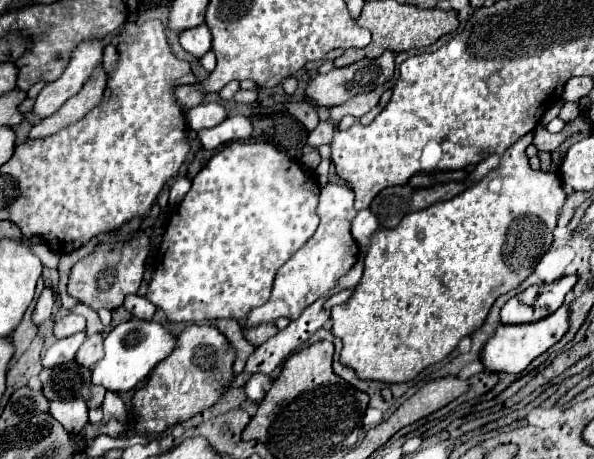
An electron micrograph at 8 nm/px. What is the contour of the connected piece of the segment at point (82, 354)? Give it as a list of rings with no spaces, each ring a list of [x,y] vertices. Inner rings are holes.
[[[94,334],[94,336],[88,336],[88,340],[80,346],[78,354],[76,354],[76,362],[86,366],[86,368],[92,368],[102,356],[104,356],[104,336],[102,334]]]

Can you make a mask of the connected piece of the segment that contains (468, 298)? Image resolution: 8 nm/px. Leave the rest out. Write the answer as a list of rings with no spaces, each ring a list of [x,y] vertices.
[[[526,134],[512,144],[504,152],[500,166],[466,192],[408,214],[396,228],[374,234],[370,248],[362,252],[364,276],[352,300],[330,310],[332,334],[344,344],[340,362],[350,366],[358,378],[388,384],[412,380],[426,366],[444,360],[464,336],[478,330],[496,298],[514,290],[534,272],[538,260],[552,244],[552,232],[566,194],[556,174],[530,168],[526,156],[530,140],[532,134]]]

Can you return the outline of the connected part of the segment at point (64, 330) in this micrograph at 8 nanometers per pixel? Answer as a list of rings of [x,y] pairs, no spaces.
[[[70,312],[70,314],[66,314],[54,322],[54,336],[66,338],[66,336],[72,336],[72,334],[84,330],[84,328],[86,328],[86,318]]]

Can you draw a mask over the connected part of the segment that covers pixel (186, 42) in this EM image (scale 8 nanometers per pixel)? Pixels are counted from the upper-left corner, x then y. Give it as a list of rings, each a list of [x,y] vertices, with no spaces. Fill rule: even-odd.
[[[200,24],[198,28],[184,30],[180,34],[180,44],[186,52],[190,52],[196,58],[202,58],[212,48],[212,36],[206,24]]]

